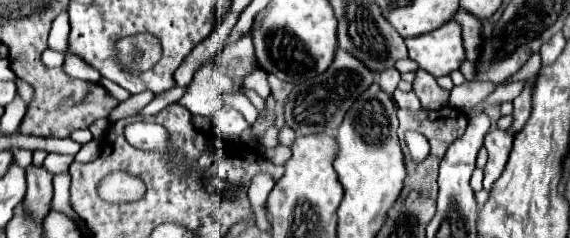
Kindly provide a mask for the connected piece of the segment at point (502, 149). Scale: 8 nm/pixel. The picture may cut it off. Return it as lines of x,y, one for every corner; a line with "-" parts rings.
494,128
486,134
484,146
488,151
488,161
484,167
484,190
490,190
495,181
501,176
508,161
514,136
516,134
510,134
510,128
508,130

